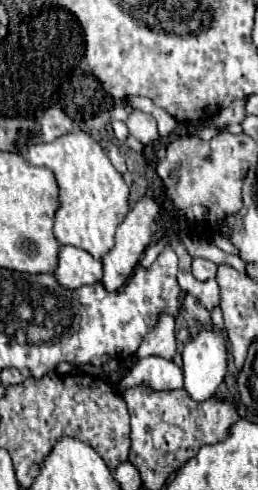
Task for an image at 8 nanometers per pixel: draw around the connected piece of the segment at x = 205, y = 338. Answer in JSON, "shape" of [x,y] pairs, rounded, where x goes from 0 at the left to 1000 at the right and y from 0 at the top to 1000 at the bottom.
{"shape":[[[783,671],[744,688],[713,716],[713,794],[752,818],[798,818],[837,806],[845,786],[884,757],[876,692],[829,671]]]}

